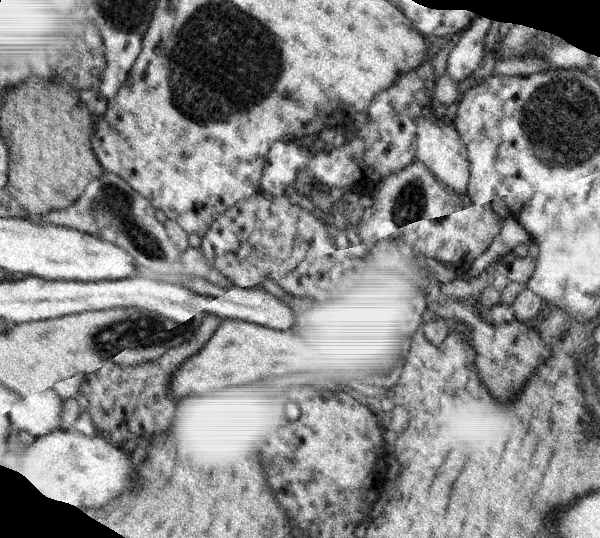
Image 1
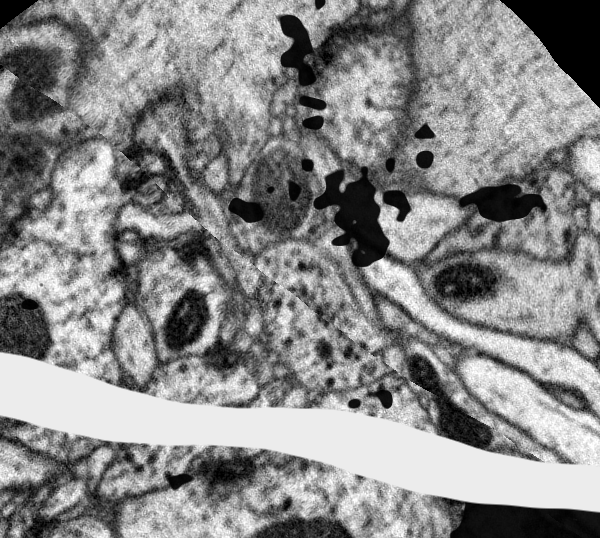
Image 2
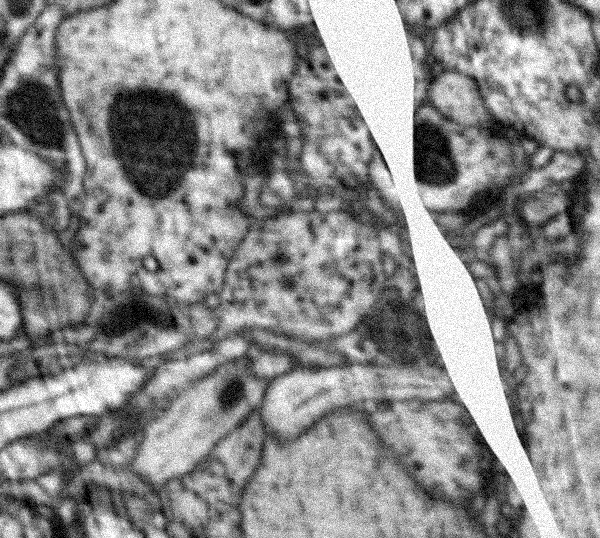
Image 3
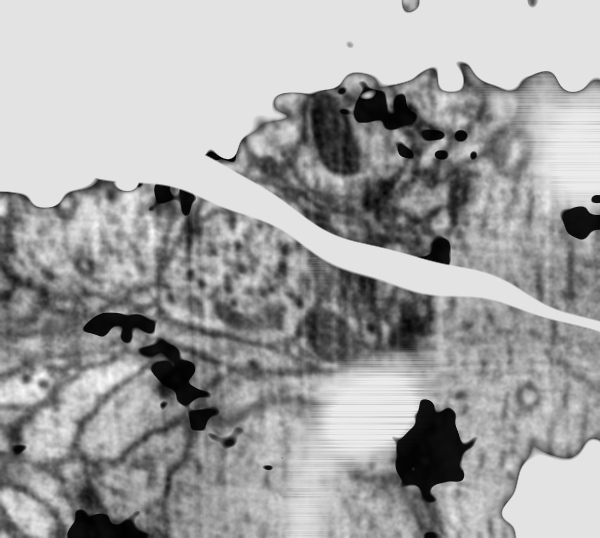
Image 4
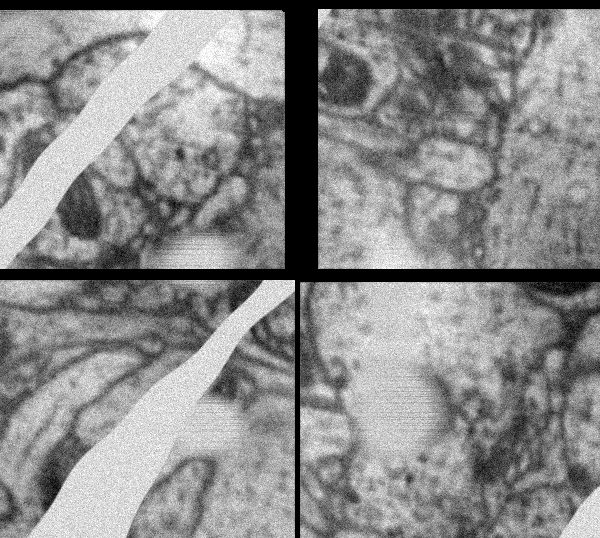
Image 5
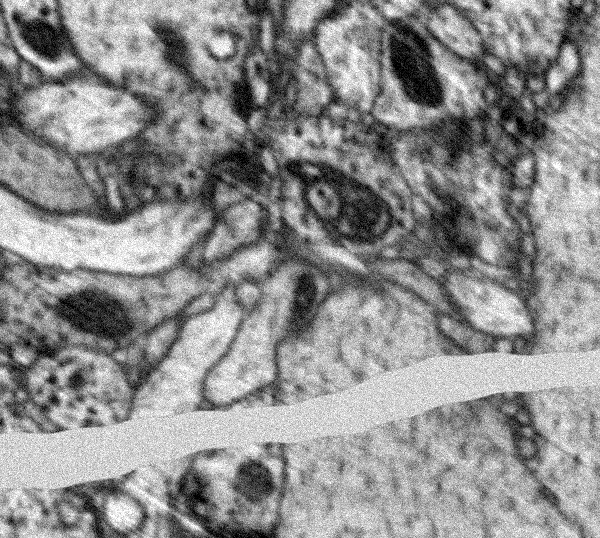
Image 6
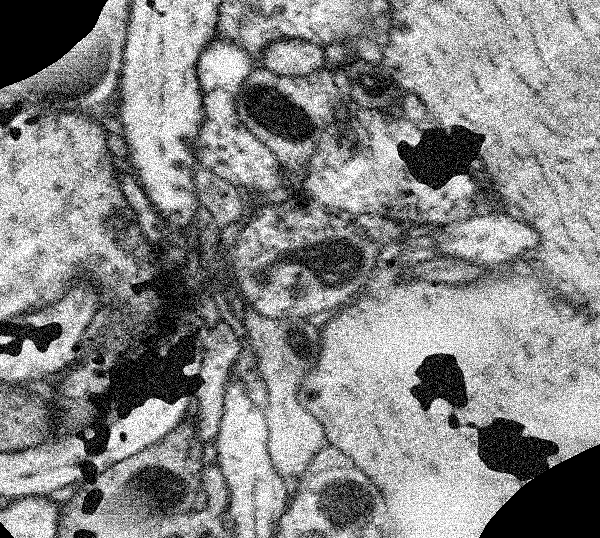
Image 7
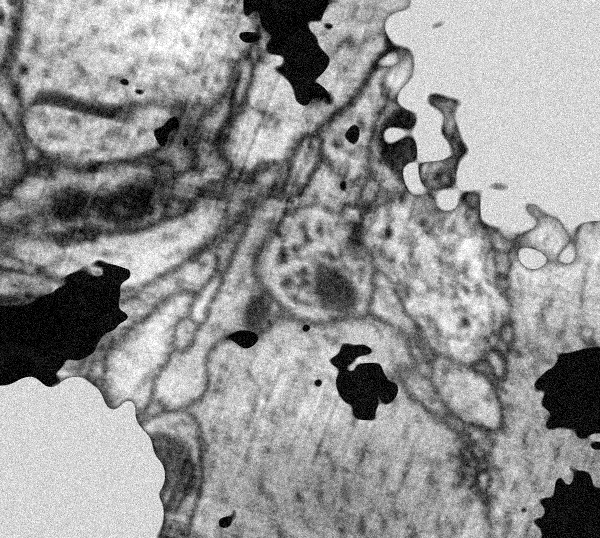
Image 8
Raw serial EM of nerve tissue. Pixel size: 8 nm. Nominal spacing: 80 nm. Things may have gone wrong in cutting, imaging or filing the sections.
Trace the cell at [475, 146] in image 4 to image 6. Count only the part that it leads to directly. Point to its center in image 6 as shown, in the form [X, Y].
[568, 66]

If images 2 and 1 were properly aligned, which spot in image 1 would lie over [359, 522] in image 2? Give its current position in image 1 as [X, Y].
[185, 136]

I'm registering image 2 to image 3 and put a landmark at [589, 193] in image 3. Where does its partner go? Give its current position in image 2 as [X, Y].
[130, 178]

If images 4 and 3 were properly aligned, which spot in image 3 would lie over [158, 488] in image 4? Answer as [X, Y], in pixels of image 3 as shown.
[229, 495]

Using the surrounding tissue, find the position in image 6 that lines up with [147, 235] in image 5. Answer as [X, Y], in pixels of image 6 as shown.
[493, 110]

